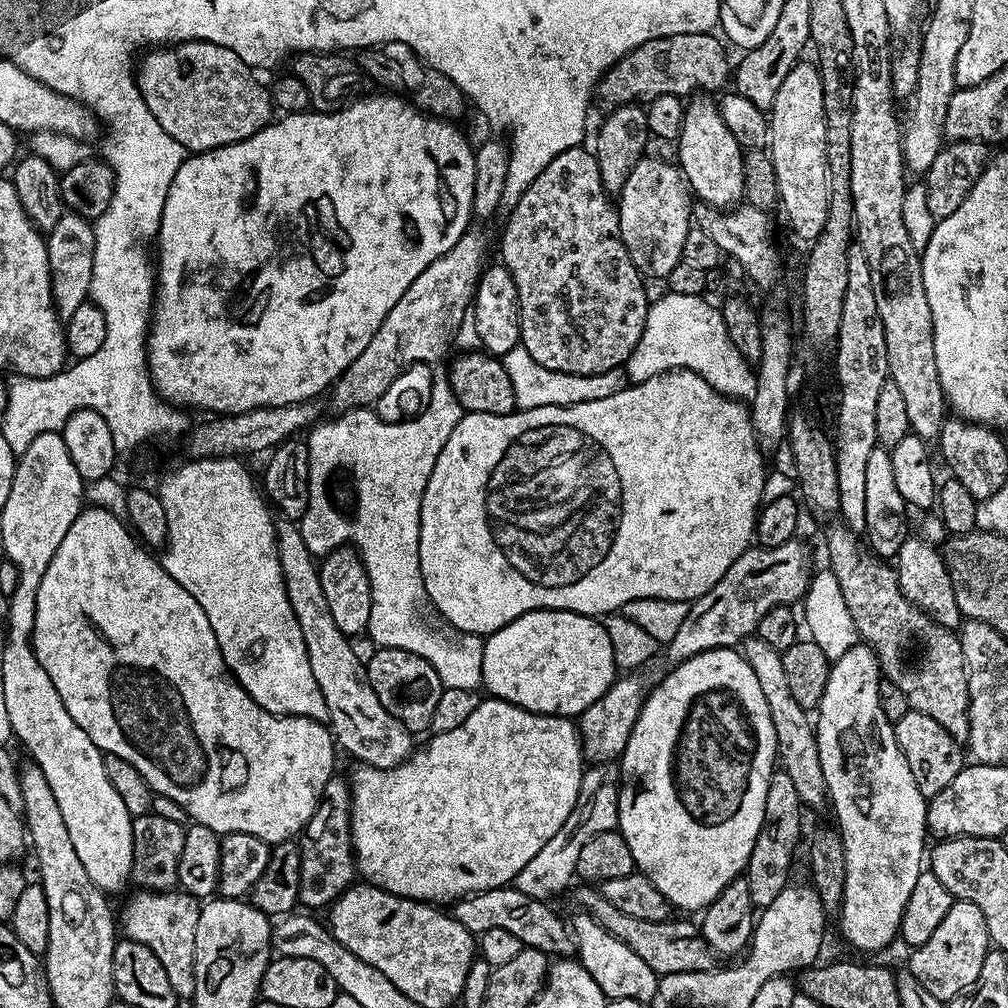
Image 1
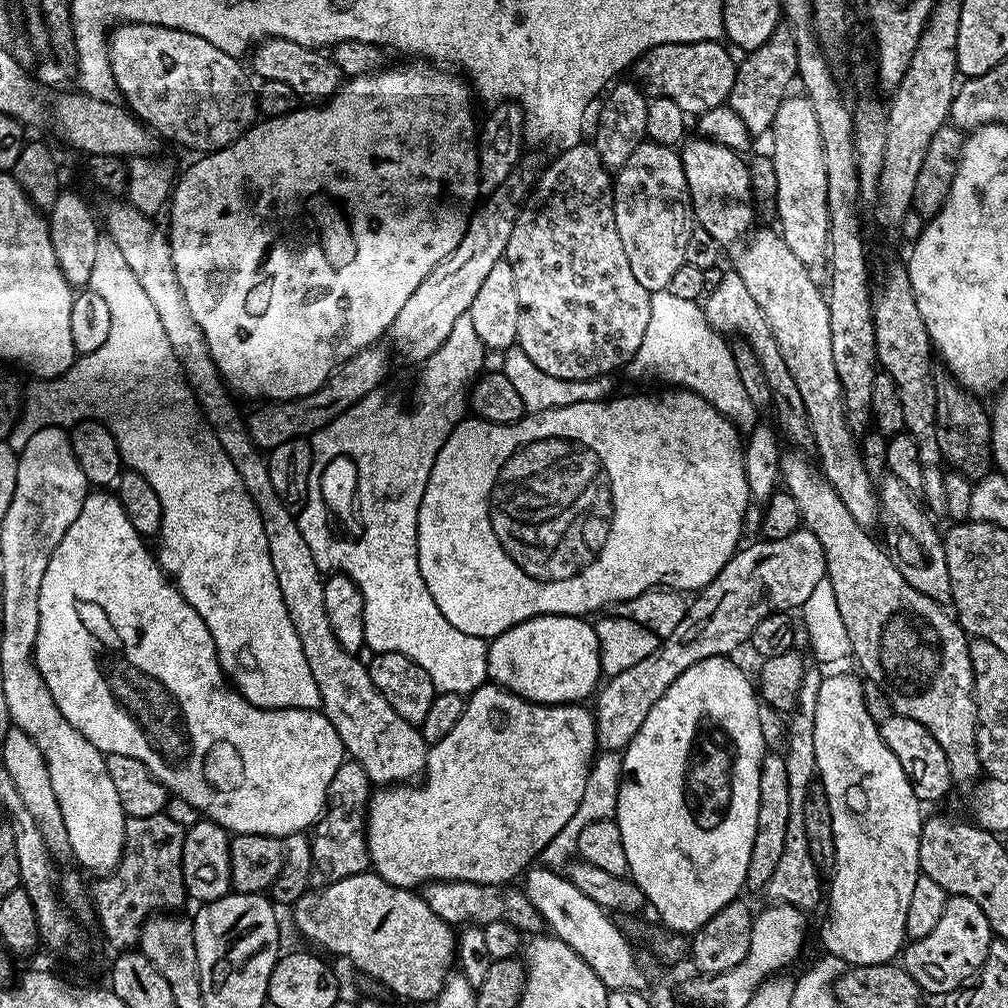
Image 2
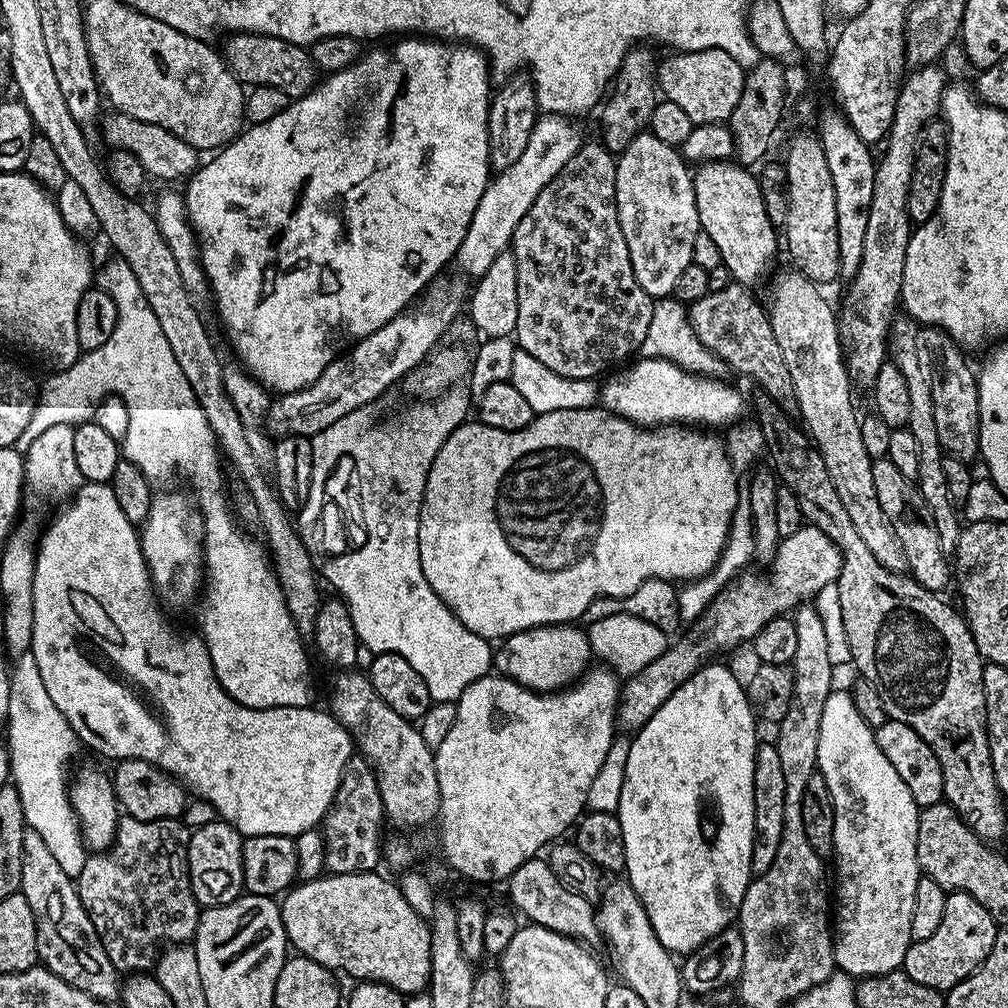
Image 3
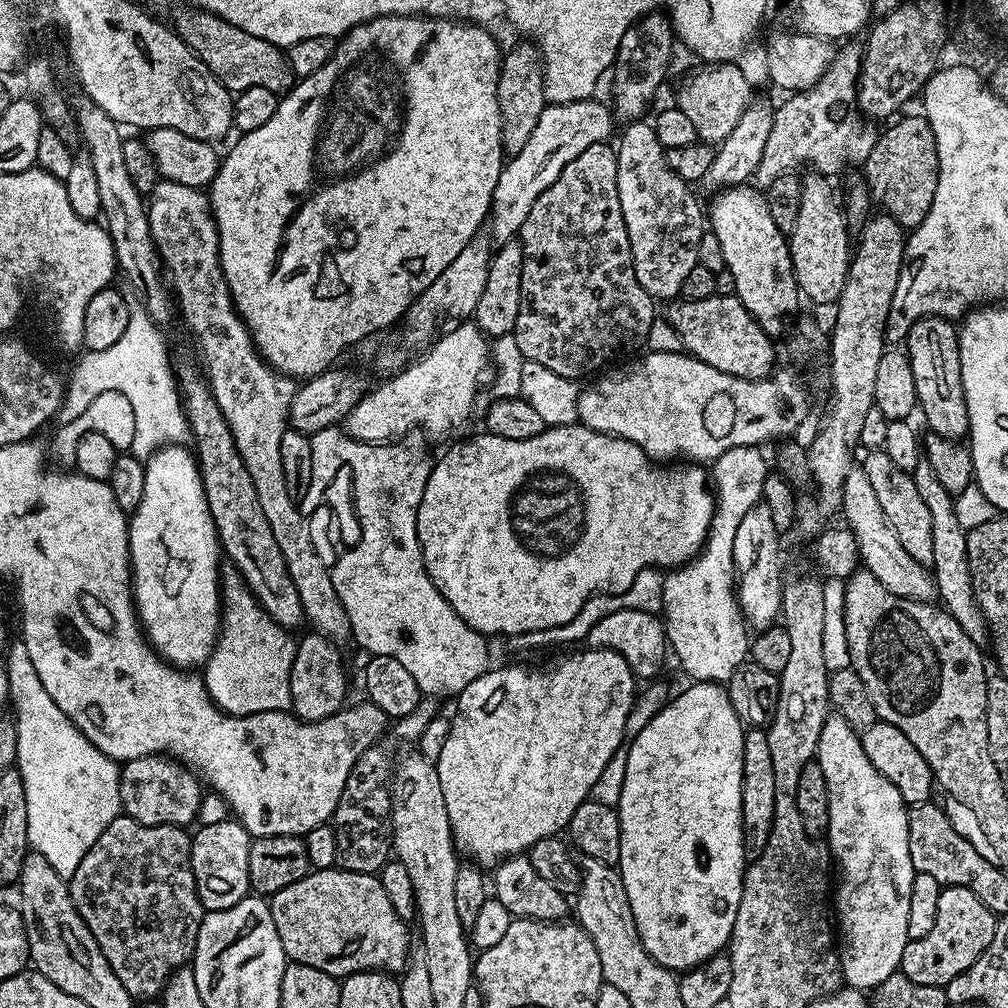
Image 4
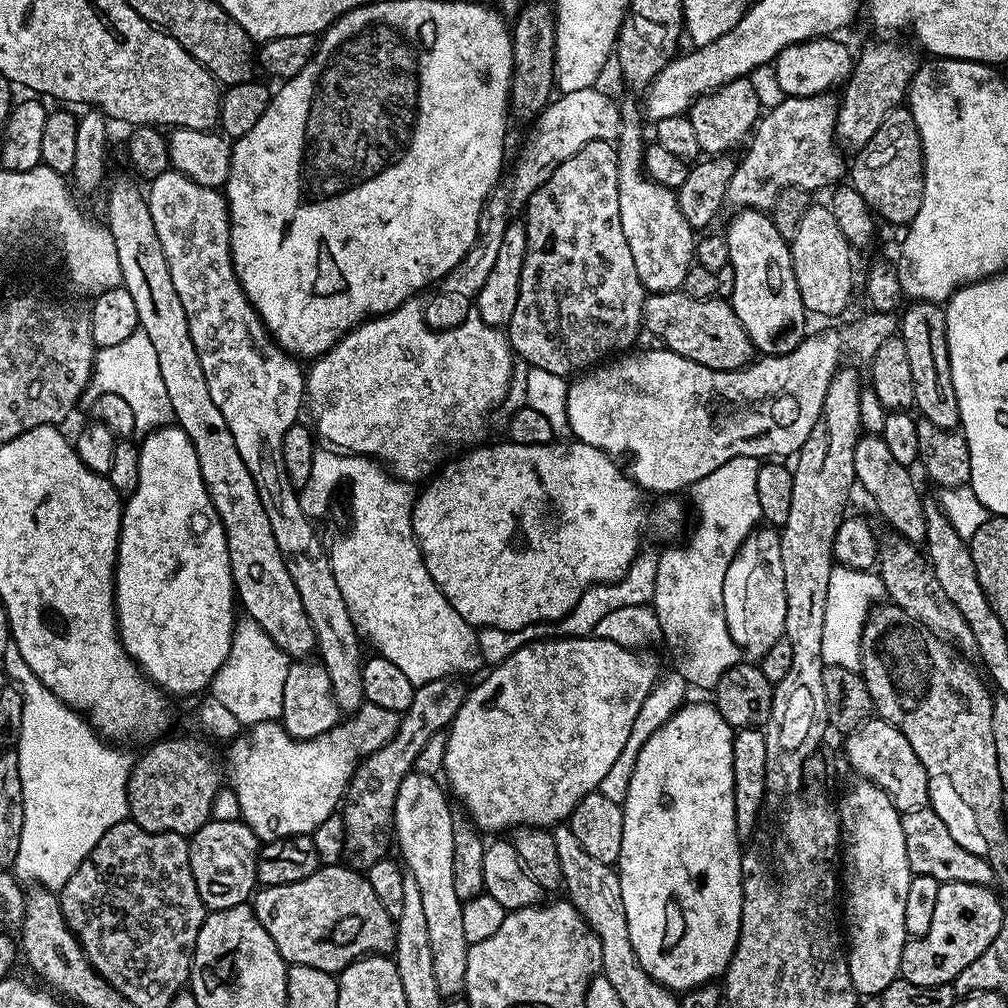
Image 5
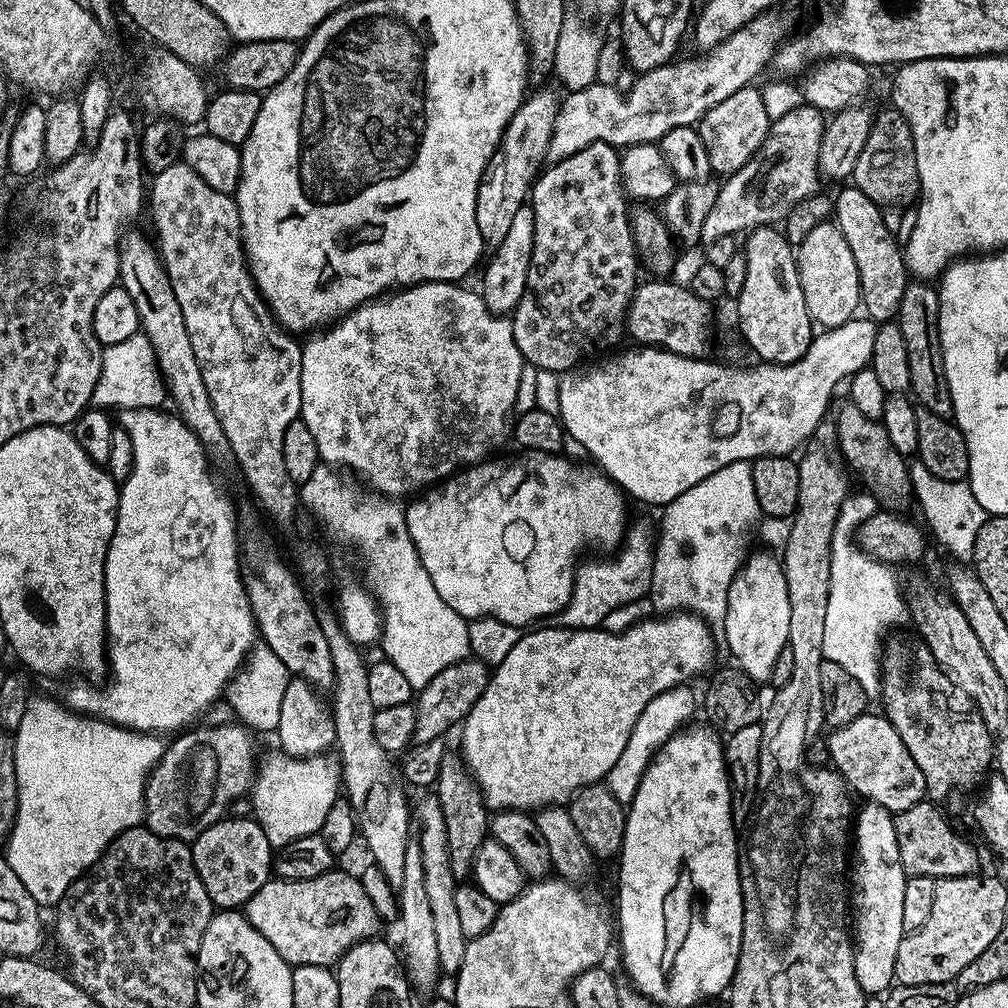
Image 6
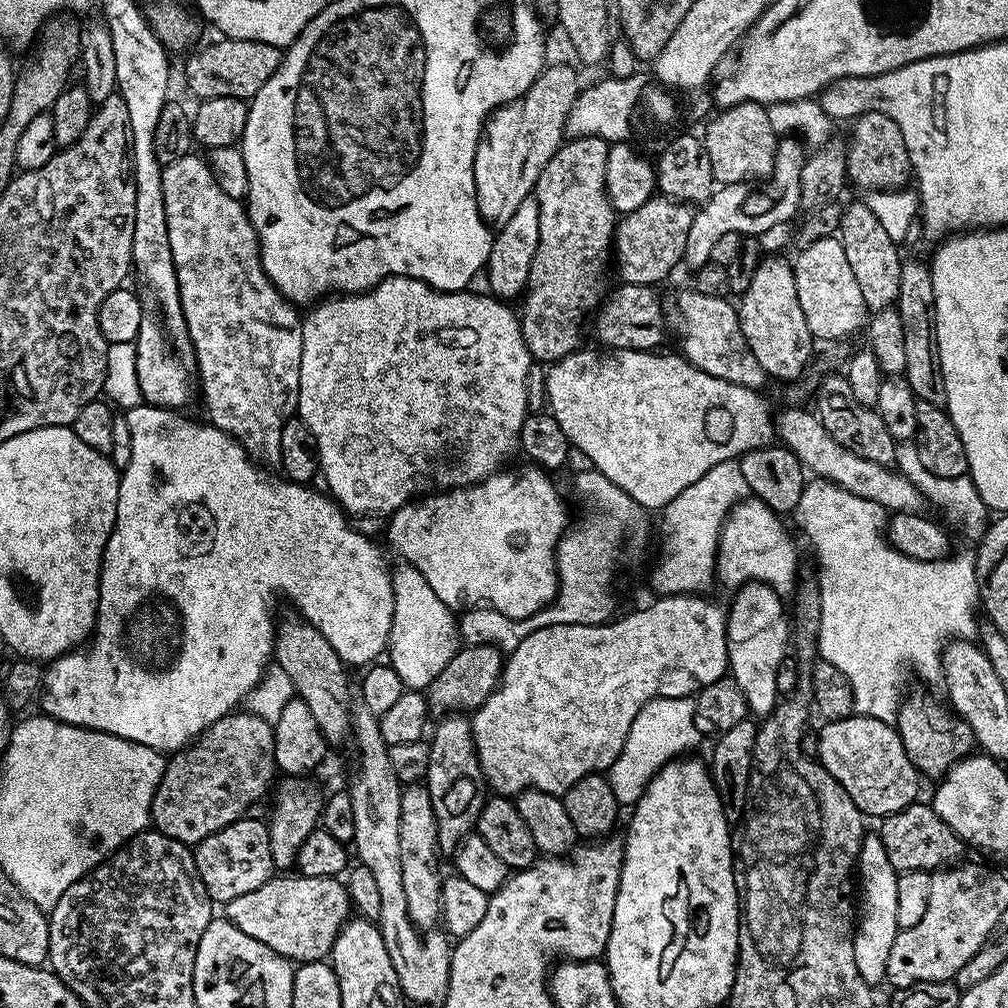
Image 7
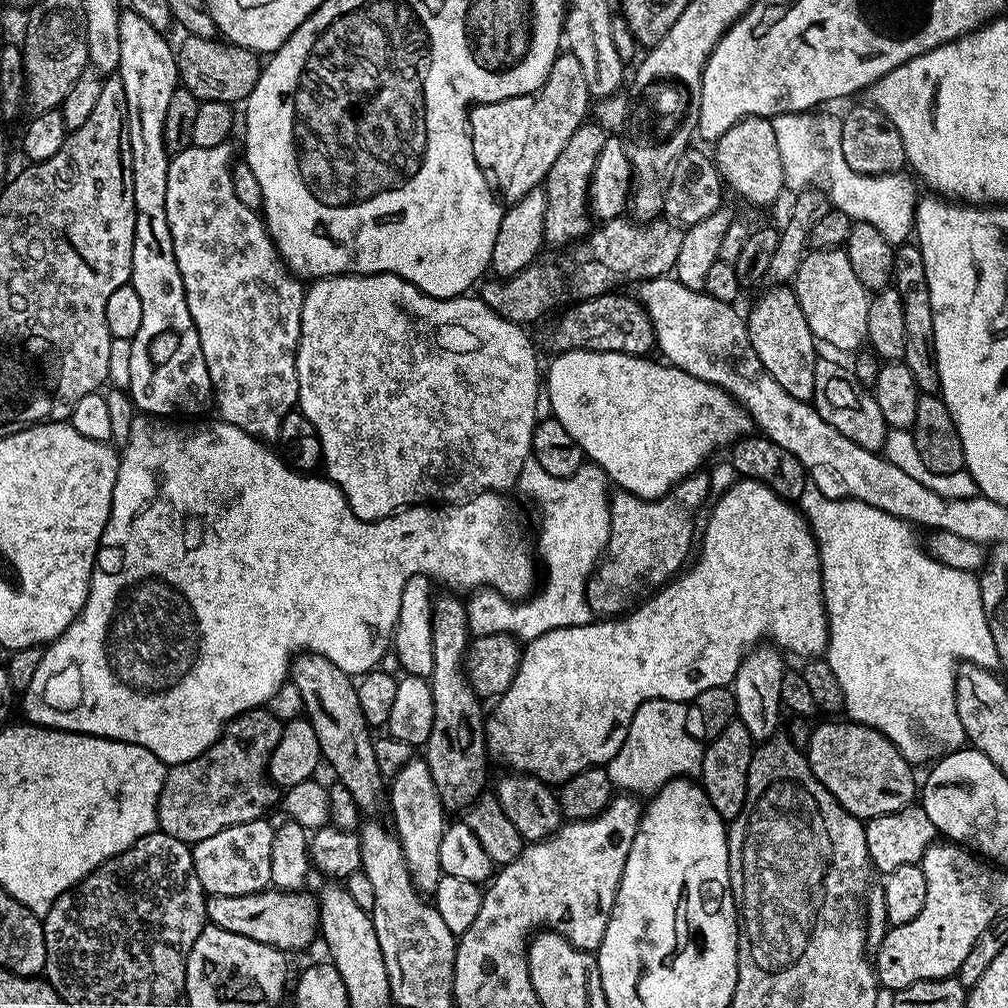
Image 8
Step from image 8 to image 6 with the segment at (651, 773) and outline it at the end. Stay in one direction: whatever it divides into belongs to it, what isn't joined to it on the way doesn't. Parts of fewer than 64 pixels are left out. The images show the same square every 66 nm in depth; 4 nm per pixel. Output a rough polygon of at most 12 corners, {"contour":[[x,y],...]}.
{"contour":[[688,684],[646,702],[606,777],[632,803],[653,755],[691,721]]}

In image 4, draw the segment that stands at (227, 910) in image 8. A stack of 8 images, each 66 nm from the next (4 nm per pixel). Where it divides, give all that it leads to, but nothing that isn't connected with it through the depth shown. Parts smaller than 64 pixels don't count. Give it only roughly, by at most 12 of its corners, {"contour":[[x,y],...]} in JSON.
{"contour":[[317,868],[270,898],[285,957],[403,973],[408,927],[376,874]]}

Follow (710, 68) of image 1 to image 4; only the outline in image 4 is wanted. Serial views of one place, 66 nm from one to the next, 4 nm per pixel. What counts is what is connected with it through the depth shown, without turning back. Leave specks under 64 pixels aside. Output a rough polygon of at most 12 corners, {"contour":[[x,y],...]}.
{"contour":[[740,67],[686,79],[676,106],[697,139],[729,136],[754,99]]}

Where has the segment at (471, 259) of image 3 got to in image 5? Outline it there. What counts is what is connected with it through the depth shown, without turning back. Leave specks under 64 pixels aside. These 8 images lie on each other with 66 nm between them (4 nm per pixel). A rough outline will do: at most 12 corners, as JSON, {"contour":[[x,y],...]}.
{"contour":[[593,86],[543,109],[512,176],[523,207],[592,141],[616,140],[617,101]]}

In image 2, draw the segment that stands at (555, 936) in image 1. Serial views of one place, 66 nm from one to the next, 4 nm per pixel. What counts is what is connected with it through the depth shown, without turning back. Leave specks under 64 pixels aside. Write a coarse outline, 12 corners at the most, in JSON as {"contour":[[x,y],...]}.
{"contour":[[433,880],[426,906],[453,926],[545,931],[523,887]]}

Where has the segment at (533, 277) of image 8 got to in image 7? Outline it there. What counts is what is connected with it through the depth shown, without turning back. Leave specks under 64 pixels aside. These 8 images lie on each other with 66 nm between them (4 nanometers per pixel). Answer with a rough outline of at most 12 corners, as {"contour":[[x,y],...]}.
{"contour":[[653,195],[618,221],[626,284],[659,285],[683,263],[695,213]]}

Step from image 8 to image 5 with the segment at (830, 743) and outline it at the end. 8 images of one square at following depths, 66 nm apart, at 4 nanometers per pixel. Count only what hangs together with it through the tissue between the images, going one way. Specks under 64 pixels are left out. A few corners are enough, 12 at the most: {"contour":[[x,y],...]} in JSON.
{"contour":[[873,718],[847,733],[856,776],[901,814],[929,807],[926,766],[902,730]]}

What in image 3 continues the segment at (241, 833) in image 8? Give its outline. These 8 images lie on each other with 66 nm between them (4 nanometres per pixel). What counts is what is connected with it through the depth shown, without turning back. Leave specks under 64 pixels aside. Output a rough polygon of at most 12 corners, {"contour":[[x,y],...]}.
{"contour":[[215,819],[188,838],[188,873],[201,909],[244,892],[245,837]]}

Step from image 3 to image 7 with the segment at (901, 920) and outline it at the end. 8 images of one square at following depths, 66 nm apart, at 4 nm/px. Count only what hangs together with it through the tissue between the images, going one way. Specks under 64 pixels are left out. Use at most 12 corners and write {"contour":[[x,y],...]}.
{"contour":[[877,833],[857,860],[854,962],[887,979],[897,937],[899,873]]}

